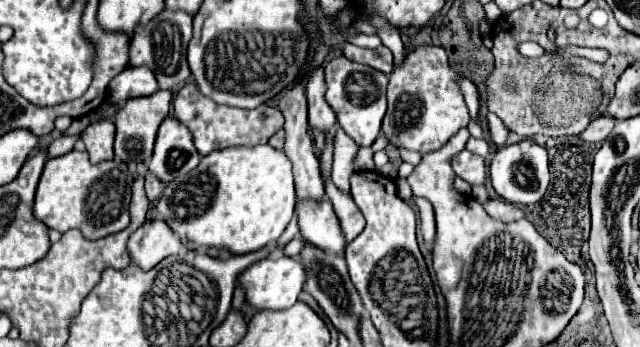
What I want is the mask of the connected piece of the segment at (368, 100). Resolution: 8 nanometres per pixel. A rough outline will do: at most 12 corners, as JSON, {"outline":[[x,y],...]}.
{"outline":[[343,55],[325,65],[325,101],[371,147],[387,111],[387,75]]}

